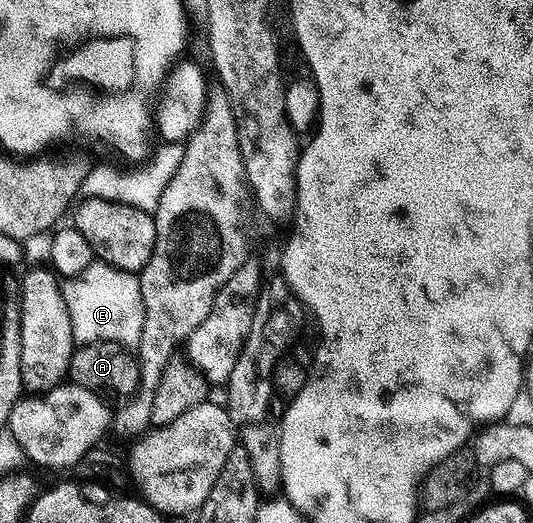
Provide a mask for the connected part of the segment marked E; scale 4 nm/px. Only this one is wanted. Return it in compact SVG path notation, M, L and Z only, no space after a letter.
M95 259L79 274L67 276L61 286L64 303L68 303L68 319L72 319L72 335L78 345L87 345L93 341L115 341L117 345L137 348L140 331L144 331L144 303L140 295L140 283L135 274Z

